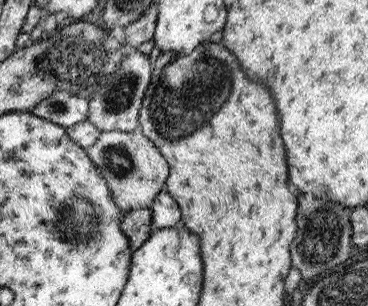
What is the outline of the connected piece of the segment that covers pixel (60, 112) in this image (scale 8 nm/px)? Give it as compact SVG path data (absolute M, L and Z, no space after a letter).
M55 89L49 97L38 102L26 112L54 122L62 127L85 121L88 115L86 99Z

